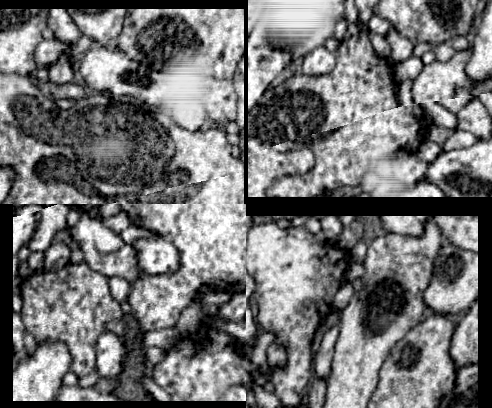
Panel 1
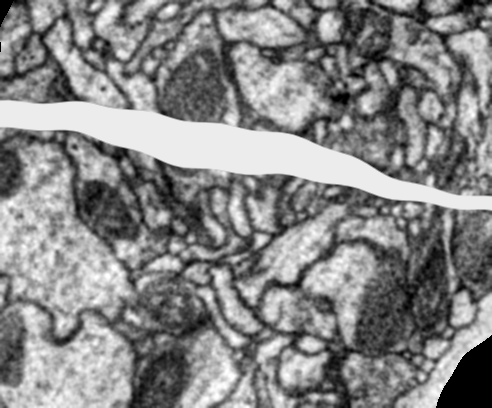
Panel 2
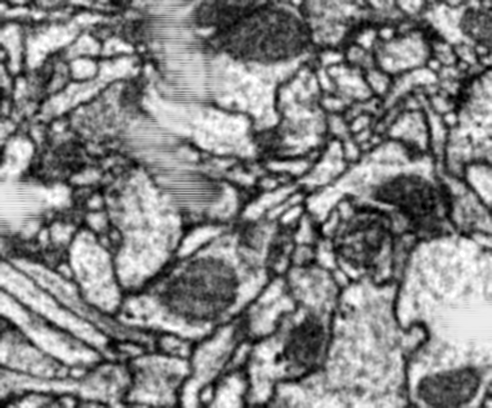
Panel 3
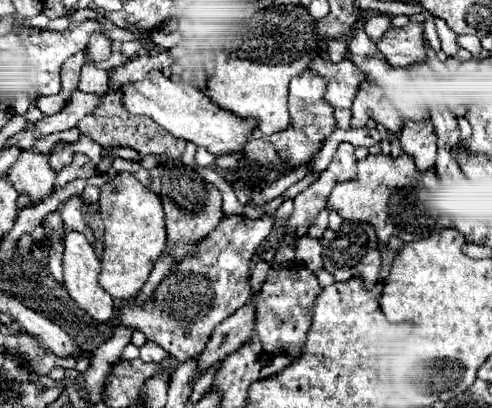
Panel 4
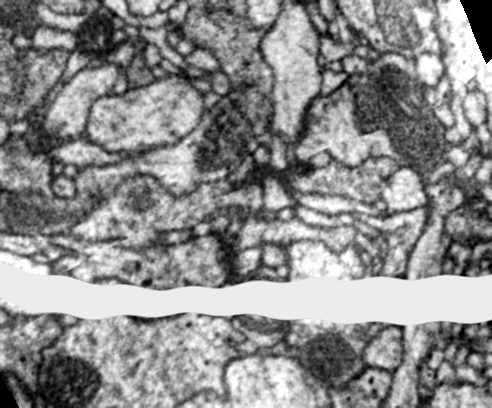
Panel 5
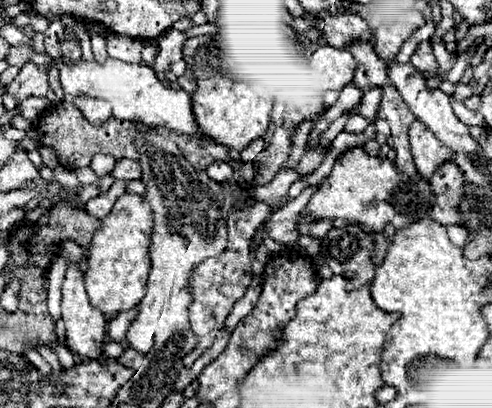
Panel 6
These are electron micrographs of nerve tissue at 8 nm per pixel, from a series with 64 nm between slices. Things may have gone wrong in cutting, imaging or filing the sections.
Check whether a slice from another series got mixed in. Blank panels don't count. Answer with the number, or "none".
1

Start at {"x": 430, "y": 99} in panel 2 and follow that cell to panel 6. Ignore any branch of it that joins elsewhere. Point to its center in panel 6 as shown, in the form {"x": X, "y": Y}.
{"x": 95, "y": 112}

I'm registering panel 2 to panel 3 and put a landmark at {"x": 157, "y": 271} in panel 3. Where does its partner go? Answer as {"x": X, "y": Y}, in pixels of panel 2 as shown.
{"x": 229, "y": 72}

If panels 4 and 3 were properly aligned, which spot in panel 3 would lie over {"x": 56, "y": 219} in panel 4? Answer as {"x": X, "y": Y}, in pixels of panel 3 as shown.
{"x": 61, "y": 225}

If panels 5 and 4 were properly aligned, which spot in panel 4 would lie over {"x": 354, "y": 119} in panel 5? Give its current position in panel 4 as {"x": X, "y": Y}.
{"x": 239, "y": 66}

